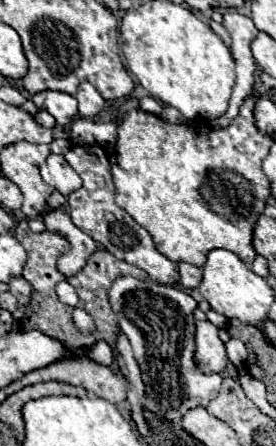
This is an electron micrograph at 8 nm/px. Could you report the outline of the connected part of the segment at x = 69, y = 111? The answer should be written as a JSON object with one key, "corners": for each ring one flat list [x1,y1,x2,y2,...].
{"corners":[[45,90,35,94,31,100,39,110,47,110,61,126,71,124,73,118,77,116,77,100,69,94,63,94,57,90]]}

